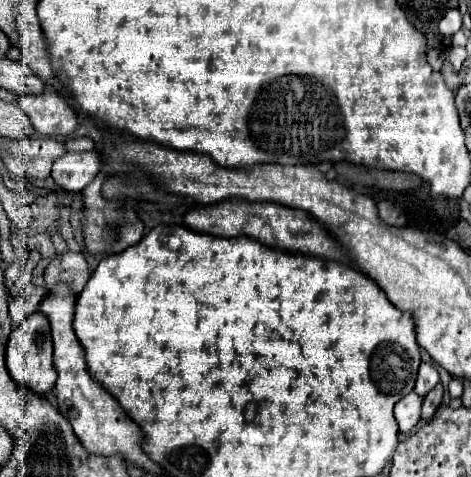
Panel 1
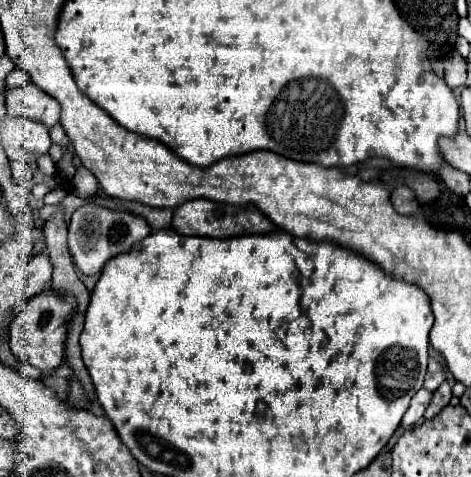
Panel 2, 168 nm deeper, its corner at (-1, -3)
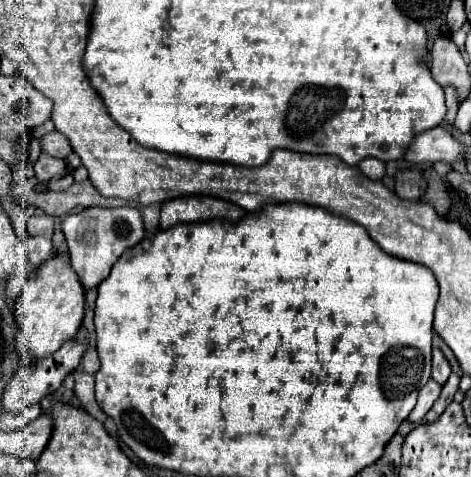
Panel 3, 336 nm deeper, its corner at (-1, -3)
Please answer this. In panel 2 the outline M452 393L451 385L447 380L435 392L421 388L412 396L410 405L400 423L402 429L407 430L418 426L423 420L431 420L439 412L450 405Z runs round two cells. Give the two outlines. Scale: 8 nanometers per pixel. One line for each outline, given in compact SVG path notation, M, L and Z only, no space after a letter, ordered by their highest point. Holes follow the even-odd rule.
M447 380L438 387L435 392L433 392L433 397L431 398L431 402L427 407L424 413L424 420L431 420L439 414L439 412L444 409L444 407L448 407L450 405L450 400L452 393L451 385Z
M421 388L412 396L410 405L400 423L402 429L407 430L418 426L424 420L424 413L431 402L433 392Z

